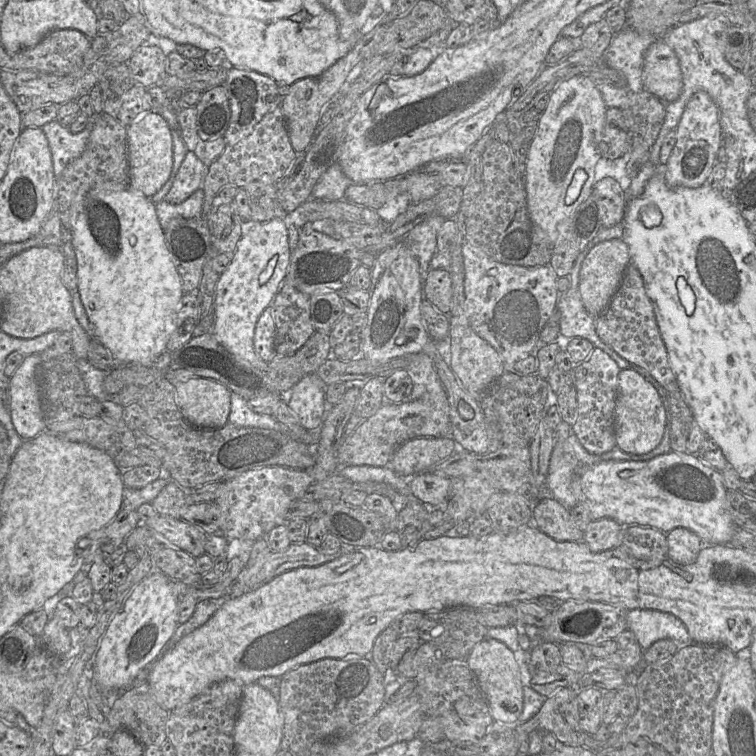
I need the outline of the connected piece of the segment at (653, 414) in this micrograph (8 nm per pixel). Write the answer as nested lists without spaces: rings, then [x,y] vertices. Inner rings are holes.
[[[630,368],[621,369],[615,407],[616,447],[634,455],[649,453],[661,442],[664,429],[665,410],[657,390],[638,372]]]

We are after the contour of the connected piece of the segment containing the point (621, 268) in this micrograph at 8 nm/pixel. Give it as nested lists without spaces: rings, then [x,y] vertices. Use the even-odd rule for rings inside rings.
[[[623,239],[603,241],[589,251],[581,265],[579,290],[584,307],[590,315],[596,318],[605,311],[629,264],[629,247]]]

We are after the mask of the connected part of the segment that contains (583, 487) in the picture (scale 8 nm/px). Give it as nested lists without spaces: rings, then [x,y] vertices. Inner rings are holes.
[[[668,453],[644,461],[604,461],[588,468],[580,478],[579,504],[588,509],[592,521],[611,518],[621,525],[647,525],[666,534],[683,527],[697,534],[705,545],[730,544],[736,525],[729,512],[721,472],[704,463],[696,454]]]

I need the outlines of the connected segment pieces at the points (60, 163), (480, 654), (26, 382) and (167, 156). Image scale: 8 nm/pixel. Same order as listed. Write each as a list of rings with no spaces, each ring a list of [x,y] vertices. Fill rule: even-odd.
[[[89,118],[87,127],[79,133],[72,133],[69,128],[62,126],[56,119],[41,128],[49,142],[53,172],[55,180],[57,180],[65,167],[84,152],[92,124]]]
[[[485,638],[479,642],[465,659],[483,692],[494,721],[513,724],[523,710],[523,685],[521,669],[514,653],[502,642]]]
[[[39,354],[26,355],[9,380],[11,419],[24,440],[35,438],[46,429],[39,366]]]
[[[148,111],[127,126],[129,186],[151,198],[170,177],[173,167],[173,139],[167,121],[157,112]]]

